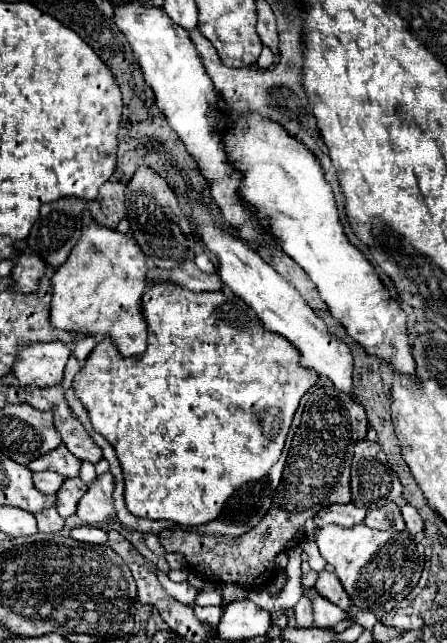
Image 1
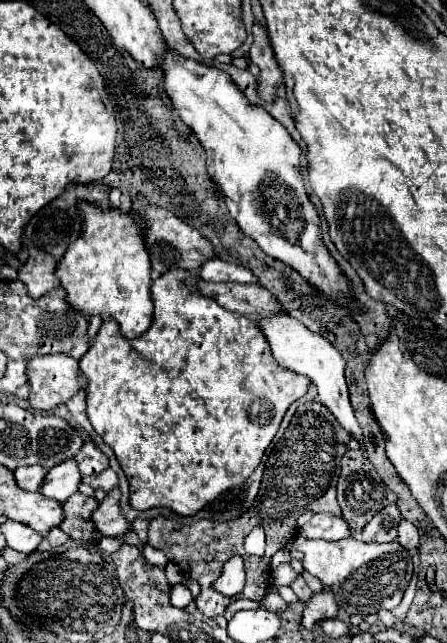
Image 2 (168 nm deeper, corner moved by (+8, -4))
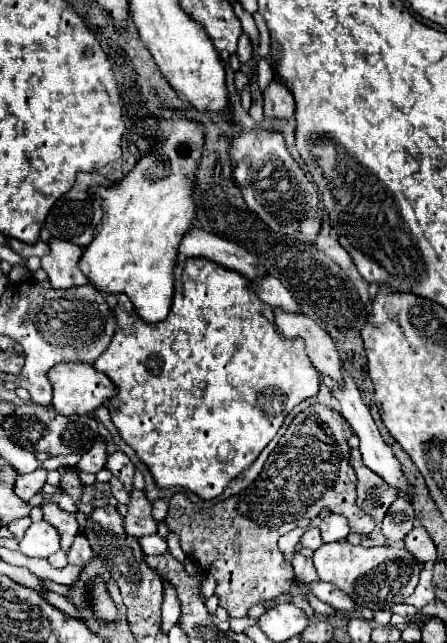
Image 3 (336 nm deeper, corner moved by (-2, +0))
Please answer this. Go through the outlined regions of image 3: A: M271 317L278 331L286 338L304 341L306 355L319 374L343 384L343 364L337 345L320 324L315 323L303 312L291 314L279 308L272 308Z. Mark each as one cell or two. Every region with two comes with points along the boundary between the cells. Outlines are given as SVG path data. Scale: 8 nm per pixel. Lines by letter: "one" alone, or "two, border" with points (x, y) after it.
A: one

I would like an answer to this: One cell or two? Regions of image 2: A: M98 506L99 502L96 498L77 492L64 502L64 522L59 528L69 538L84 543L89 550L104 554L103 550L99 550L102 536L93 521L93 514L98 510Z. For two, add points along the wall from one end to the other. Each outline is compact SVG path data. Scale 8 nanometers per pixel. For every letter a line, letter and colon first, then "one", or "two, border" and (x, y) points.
A: one

